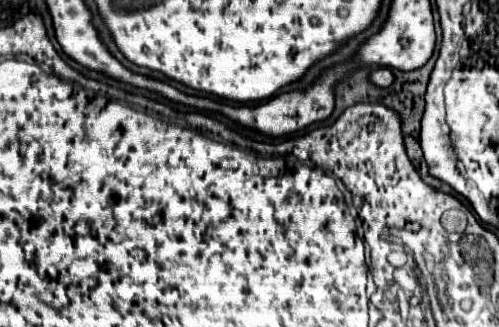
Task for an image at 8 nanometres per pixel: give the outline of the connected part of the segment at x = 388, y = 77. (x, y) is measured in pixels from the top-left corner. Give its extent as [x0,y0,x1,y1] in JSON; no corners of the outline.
[369,70,395,88]

